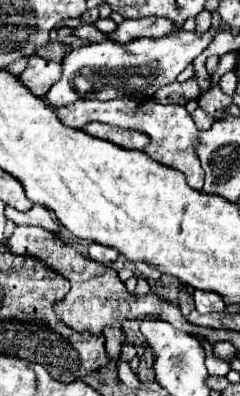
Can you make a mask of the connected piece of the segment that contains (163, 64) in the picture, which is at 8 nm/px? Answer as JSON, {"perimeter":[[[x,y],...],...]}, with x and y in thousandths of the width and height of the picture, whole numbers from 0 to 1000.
{"perimeter":[[[904,73],[879,78],[738,78],[729,88],[688,88],[671,98],[563,98],[554,109],[504,114],[471,104],[346,114],[304,124],[263,149],[263,194],[229,210],[196,250],[221,270],[296,265],[321,250],[571,250],[571,245],[638,245],[654,225],[721,210],[738,189],[821,144],[846,124],[888,104]]]}

